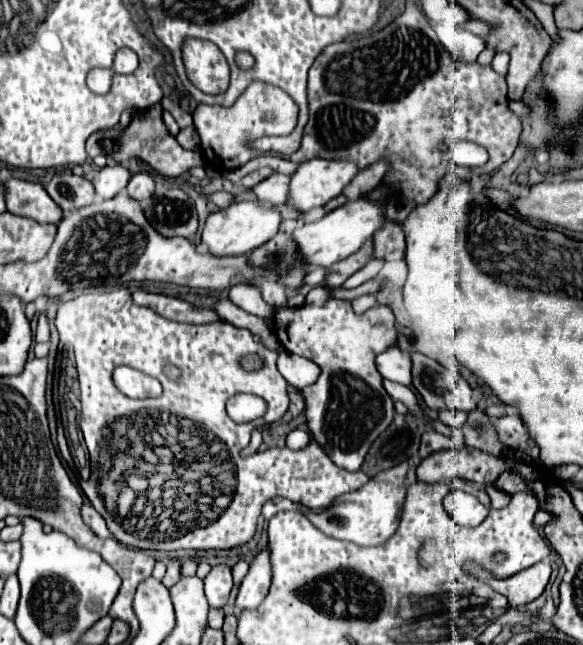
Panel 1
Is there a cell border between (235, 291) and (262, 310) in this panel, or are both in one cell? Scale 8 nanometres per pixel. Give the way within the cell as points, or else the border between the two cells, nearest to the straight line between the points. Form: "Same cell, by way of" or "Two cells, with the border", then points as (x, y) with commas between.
Same cell, by way of (251, 300)

